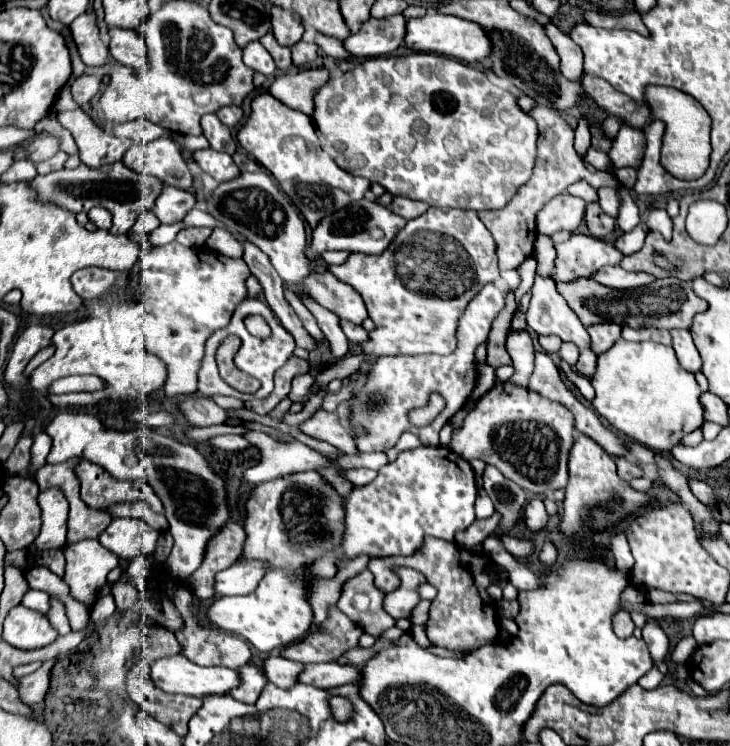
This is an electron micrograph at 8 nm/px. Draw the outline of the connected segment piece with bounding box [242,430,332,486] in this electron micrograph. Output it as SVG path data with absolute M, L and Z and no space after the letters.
M250 430L242 436L252 446L260 448L260 452L264 452L260 464L244 472L244 482L252 486L280 478L282 474L300 472L300 470L320 470L332 464L326 456L322 456L320 452L312 450L302 442L278 442L272 436L258 430Z

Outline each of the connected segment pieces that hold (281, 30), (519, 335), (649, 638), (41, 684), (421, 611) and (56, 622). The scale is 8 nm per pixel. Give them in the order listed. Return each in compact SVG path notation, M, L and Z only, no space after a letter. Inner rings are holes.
M278 6L272 8L272 34L278 40L278 44L292 48L294 44L300 42L302 32L304 32L302 22L290 10Z
M510 326L506 334L506 350L514 360L514 376L510 378L518 386L528 386L534 372L534 342L526 330L514 330Z
M648 618L646 626L642 628L642 638L644 642L648 644L648 650L652 654L652 660L654 660L654 666L666 674L668 672L668 666L664 664L666 656L668 656L668 638L666 634L662 632L662 628L658 626L656 618Z
M54 660L50 662L44 662L34 674L28 674L28 676L22 676L18 678L18 696L24 704L32 706L32 704L38 704L44 700L44 694L48 690L48 682L50 682L50 668L52 668Z
M422 600L420 604L418 604L418 608L414 608L414 612L412 612L412 616L410 616L410 620L412 620L412 624L425 624L428 619L428 610L431 605L431 601Z
M52 600L50 602L50 610L48 610L48 620L51 626L61 635L71 632L70 620L66 616L66 606L60 600Z

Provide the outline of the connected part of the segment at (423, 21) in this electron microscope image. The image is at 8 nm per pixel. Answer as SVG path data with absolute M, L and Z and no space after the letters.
M426 14L424 18L412 18L406 24L406 46L418 52L434 52L444 54L450 58L458 58L464 62L478 62L486 60L492 54L492 40L488 32L470 20L450 16L450 14Z

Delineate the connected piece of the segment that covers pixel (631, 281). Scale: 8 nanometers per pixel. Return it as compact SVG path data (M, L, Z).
M606 266L602 268L602 272L596 272L594 280L612 288L638 288L654 282L654 276L642 272L626 272L620 266Z

